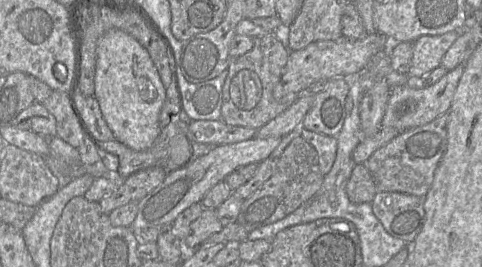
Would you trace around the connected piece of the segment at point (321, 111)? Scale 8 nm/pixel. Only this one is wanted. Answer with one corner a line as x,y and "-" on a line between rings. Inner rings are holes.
347,78
329,80
326,88
314,95
301,126
319,134
336,137
344,125
348,90

